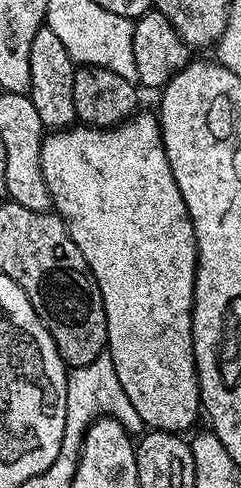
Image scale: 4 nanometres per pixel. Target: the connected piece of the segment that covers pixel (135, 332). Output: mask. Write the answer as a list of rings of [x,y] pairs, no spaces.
[[[138,111],[120,125],[114,125],[112,129],[95,129],[82,124],[67,129],[58,129],[50,132],[43,139],[41,162],[43,163],[43,180],[47,183],[52,208],[64,221],[71,239],[75,243],[75,247],[79,247],[83,259],[87,259],[87,267],[93,272],[93,278],[101,292],[107,319],[107,335],[109,336],[107,352],[113,361],[115,375],[119,379],[131,407],[135,407],[142,426],[153,431],[184,434],[186,432],[184,429],[191,428],[196,423],[197,416],[200,418],[203,413],[195,355],[193,354],[193,292],[197,274],[197,244],[191,215],[183,203],[183,195],[175,183],[175,175],[171,171],[171,163],[167,159],[167,151],[163,147],[160,120],[154,114],[152,117],[149,113]]]

